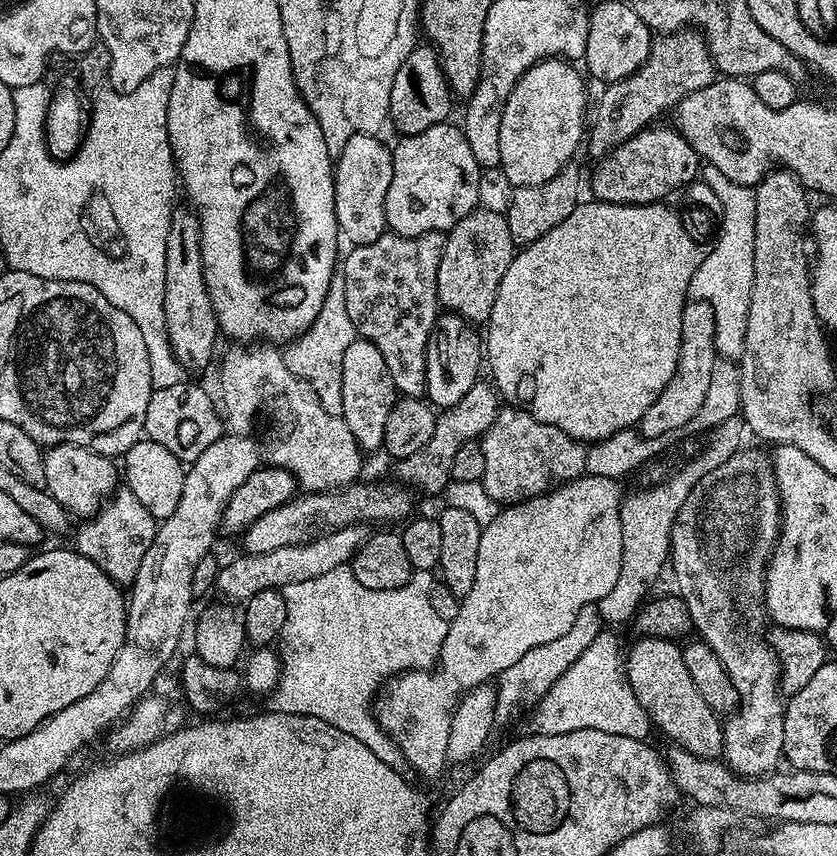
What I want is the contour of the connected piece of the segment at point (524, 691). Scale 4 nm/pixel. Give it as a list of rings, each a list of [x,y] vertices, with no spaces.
[[[587,603],[578,610],[574,623],[559,638],[546,642],[543,646],[536,646],[522,654],[513,665],[500,672],[496,678],[496,718],[504,724],[510,718],[527,713],[536,703],[549,692],[554,684],[573,665],[575,658],[594,642],[594,638],[604,630],[604,623],[597,604]]]

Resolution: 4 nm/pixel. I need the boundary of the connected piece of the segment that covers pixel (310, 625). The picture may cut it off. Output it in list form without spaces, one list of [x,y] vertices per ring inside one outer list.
[[[348,566],[330,570],[330,574],[318,574],[318,578],[310,578],[306,582],[294,582],[282,591],[286,620],[278,637],[281,643],[278,647],[280,679],[270,693],[271,707],[278,712],[316,717],[332,726],[342,726],[343,732],[346,718],[350,720],[348,724],[354,722],[360,726],[369,742],[375,741],[378,736],[377,723],[364,709],[368,699],[370,704],[378,690],[402,672],[431,669],[439,661],[440,647],[448,632],[448,620],[436,613],[426,593],[370,590],[354,578]]]

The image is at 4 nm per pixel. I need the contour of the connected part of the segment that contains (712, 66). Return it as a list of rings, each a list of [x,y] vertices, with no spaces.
[[[681,30],[679,32],[666,32],[657,35],[652,41],[652,49],[642,62],[642,66],[634,74],[630,74],[625,80],[619,80],[613,84],[607,85],[600,96],[600,101],[595,101],[594,112],[596,108],[596,117],[591,117],[590,131],[586,136],[586,152],[592,155],[592,158],[609,156],[619,144],[624,144],[633,136],[644,131],[653,123],[652,120],[659,114],[660,108],[675,109],[676,103],[683,96],[689,96],[694,90],[702,90],[710,86],[712,81],[717,79],[716,63],[712,61],[712,55],[708,53],[708,43],[705,42],[703,35],[696,30]]]

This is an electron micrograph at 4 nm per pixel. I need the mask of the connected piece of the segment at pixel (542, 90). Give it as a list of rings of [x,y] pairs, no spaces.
[[[551,58],[542,59],[537,61],[536,64],[530,66],[524,74],[522,74],[520,81],[514,86],[513,92],[510,94],[507,101],[504,102],[504,109],[502,110],[502,122],[501,129],[499,131],[499,149],[501,151],[501,160],[499,164],[499,171],[504,171],[504,176],[509,180],[509,185],[512,188],[525,188],[526,186],[538,186],[542,182],[550,182],[550,178],[554,178],[554,174],[558,174],[558,170],[562,170],[562,166],[566,166],[573,159],[572,156],[576,151],[581,151],[582,141],[586,136],[586,116],[584,120],[584,111],[589,111],[590,100],[588,104],[588,92],[584,89],[585,77],[582,75],[580,77],[580,72],[576,69],[577,65],[575,63],[569,62],[567,59],[563,58]]]

